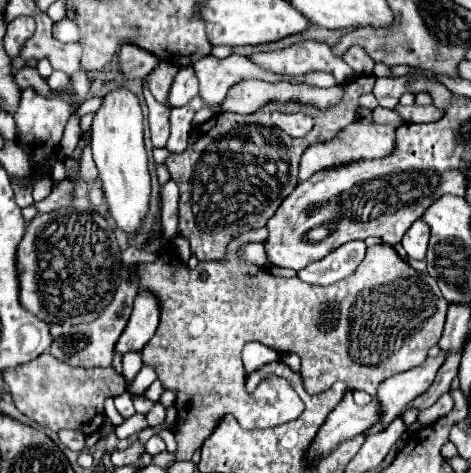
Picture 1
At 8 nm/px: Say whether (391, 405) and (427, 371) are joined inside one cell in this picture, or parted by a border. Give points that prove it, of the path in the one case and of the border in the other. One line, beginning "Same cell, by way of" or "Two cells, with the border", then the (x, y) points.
Same cell, by way of (410, 390)

